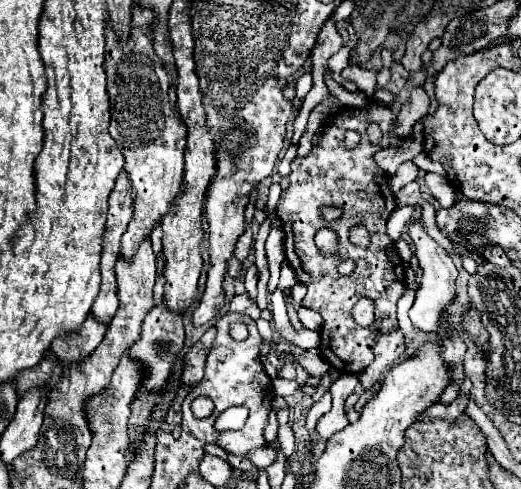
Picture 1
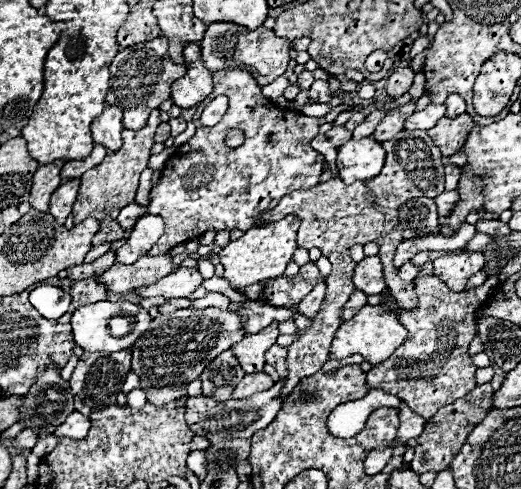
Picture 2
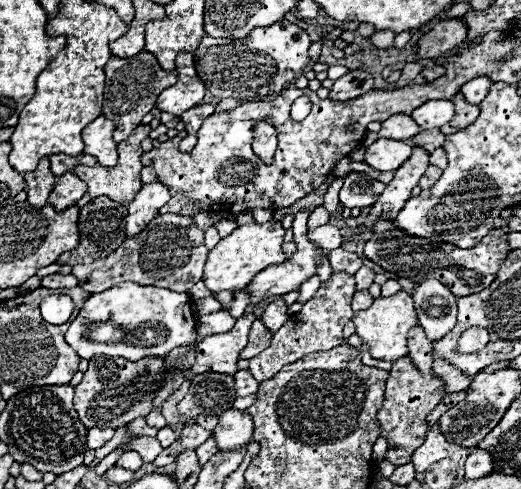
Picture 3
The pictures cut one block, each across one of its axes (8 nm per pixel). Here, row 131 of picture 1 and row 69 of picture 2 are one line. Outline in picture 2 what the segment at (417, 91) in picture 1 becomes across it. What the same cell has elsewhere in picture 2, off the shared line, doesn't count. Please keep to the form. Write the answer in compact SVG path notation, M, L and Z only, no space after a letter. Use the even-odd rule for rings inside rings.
M410 66L396 68L386 80L386 94L392 96L392 98L398 98L398 96L406 94L412 86L412 80L414 80L414 72L412 72Z

